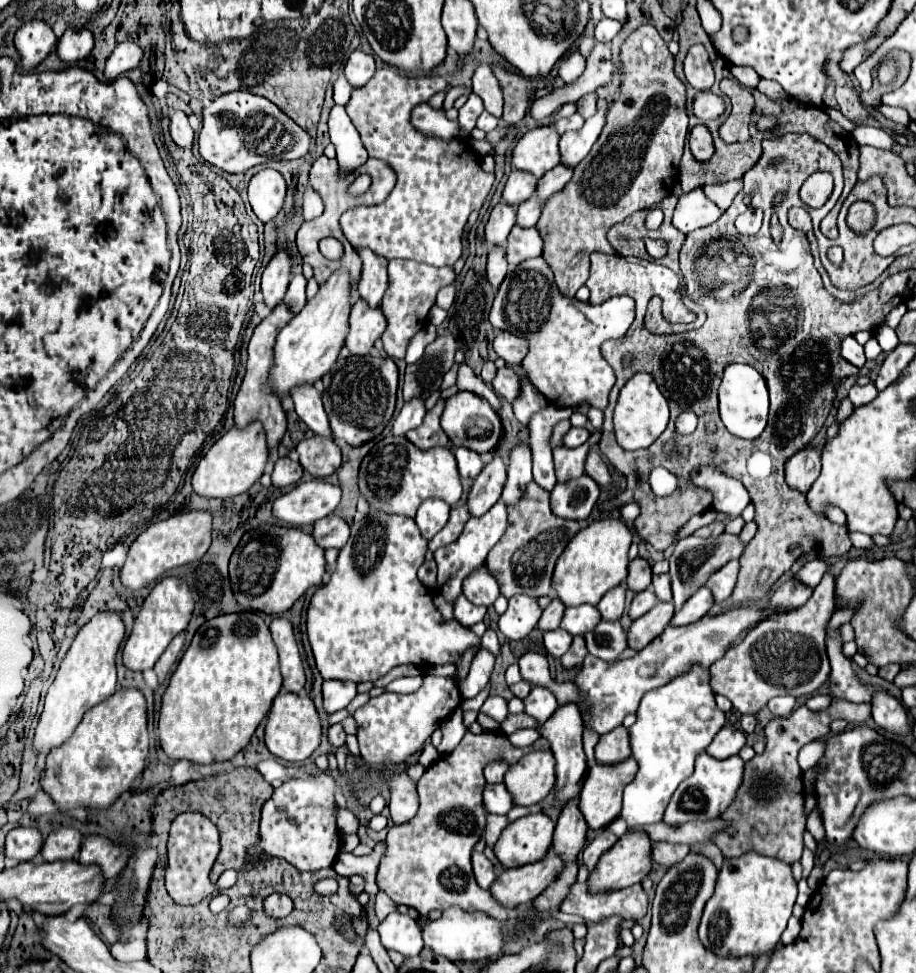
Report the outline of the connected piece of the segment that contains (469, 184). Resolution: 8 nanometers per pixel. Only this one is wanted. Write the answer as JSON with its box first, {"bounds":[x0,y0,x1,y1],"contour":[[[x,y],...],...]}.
{"bounds":[339,67,493,265],"contour":[[[393,67],[379,69],[365,87],[353,89],[349,103],[345,105],[353,125],[357,127],[363,147],[367,149],[369,157],[385,159],[397,173],[397,185],[391,195],[373,207],[353,207],[345,211],[339,219],[341,231],[347,241],[355,249],[371,249],[375,255],[391,259],[411,259],[425,265],[453,265],[461,257],[461,233],[471,215],[471,211],[481,209],[483,201],[487,199],[493,179],[493,173],[485,173],[481,169],[481,157],[453,137],[451,141],[439,137],[427,137],[411,125],[411,111],[419,103],[427,103],[435,93],[445,91],[447,83],[441,77],[405,77],[401,71]]]}

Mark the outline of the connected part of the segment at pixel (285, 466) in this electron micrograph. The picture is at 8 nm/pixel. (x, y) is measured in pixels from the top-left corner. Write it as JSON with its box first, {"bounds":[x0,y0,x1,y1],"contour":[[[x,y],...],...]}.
{"bounds":[271,457,303,489],"contour":[[[281,457],[275,463],[275,469],[271,473],[273,479],[273,487],[281,489],[281,487],[289,487],[301,481],[303,475],[303,467],[299,461],[293,461],[291,457]]]}

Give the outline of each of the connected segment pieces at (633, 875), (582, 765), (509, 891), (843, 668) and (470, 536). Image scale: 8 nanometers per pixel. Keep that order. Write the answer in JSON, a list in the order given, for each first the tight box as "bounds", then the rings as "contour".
[{"bounds":[589,833,651,891],"contour":[[[625,833],[619,841],[601,855],[597,867],[589,873],[589,891],[615,891],[639,883],[651,871],[651,839],[645,833]]]},{"bounds":[541,703,587,809],"contour":[[[573,703],[559,707],[553,713],[553,717],[549,717],[541,725],[541,737],[545,737],[551,743],[551,751],[557,761],[557,765],[555,765],[555,777],[557,777],[557,781],[555,781],[555,799],[557,799],[555,807],[557,809],[563,809],[571,799],[575,799],[581,793],[581,781],[587,771],[587,759],[583,753],[581,733],[583,733],[583,719],[581,719],[579,709]]]},{"bounds":[491,853,563,911],"contour":[[[547,853],[541,861],[529,863],[517,869],[505,869],[491,885],[491,895],[505,905],[507,911],[513,911],[521,903],[533,901],[541,895],[551,881],[561,873],[563,863],[557,855]]]},{"bounds":[827,627,877,701],"contour":[[[841,627],[827,631],[827,655],[831,661],[831,697],[847,701],[869,701],[877,685],[863,685],[851,669],[851,661],[841,651]]]},{"bounds":[435,503,507,603],"contour":[[[495,503],[485,515],[481,517],[475,517],[475,519],[469,519],[461,537],[447,545],[447,547],[441,547],[435,551],[435,561],[437,561],[437,567],[439,567],[439,573],[437,573],[437,593],[441,593],[449,603],[453,603],[457,599],[457,595],[461,595],[461,583],[463,579],[475,571],[479,565],[485,563],[485,557],[487,553],[491,551],[491,547],[501,539],[501,535],[505,533],[505,527],[507,527],[507,511],[505,511],[505,505],[503,503]]]}]

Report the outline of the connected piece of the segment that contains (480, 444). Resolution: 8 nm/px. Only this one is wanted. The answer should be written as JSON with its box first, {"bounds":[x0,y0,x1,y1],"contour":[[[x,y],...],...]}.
{"bounds":[441,391,501,455],"contour":[[[459,391],[457,395],[447,399],[445,411],[441,415],[441,427],[455,447],[469,447],[471,451],[477,451],[479,455],[493,451],[501,437],[499,415],[491,409],[491,405],[485,399],[481,399],[469,391]]]}

